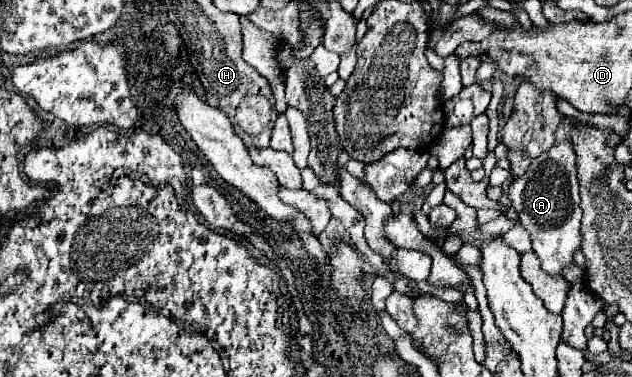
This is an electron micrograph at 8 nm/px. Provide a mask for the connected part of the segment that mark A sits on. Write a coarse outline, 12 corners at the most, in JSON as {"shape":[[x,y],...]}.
{"shape":[[572,140],[542,152],[508,200],[550,276],[580,250]]}

